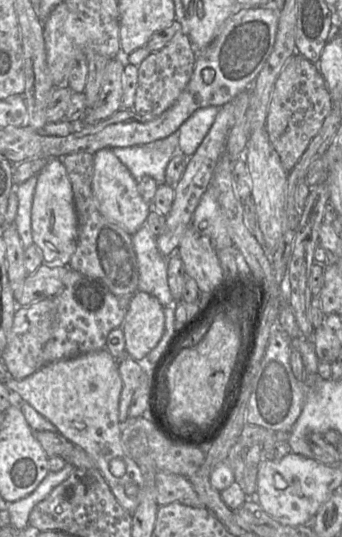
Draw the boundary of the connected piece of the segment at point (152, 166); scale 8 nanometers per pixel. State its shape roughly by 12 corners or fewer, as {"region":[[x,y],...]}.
{"region":[[179,129],[144,145],[110,148],[138,182],[165,184]]}

